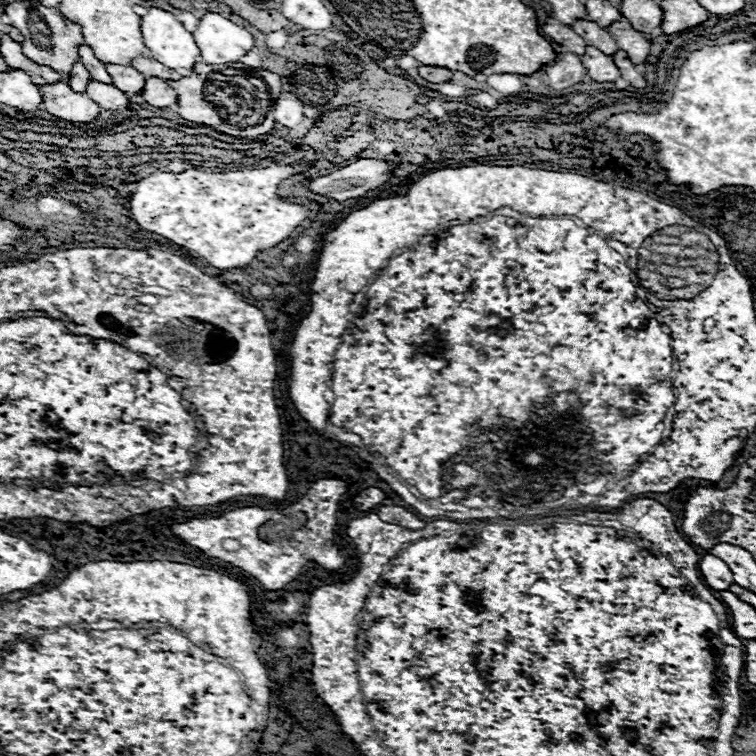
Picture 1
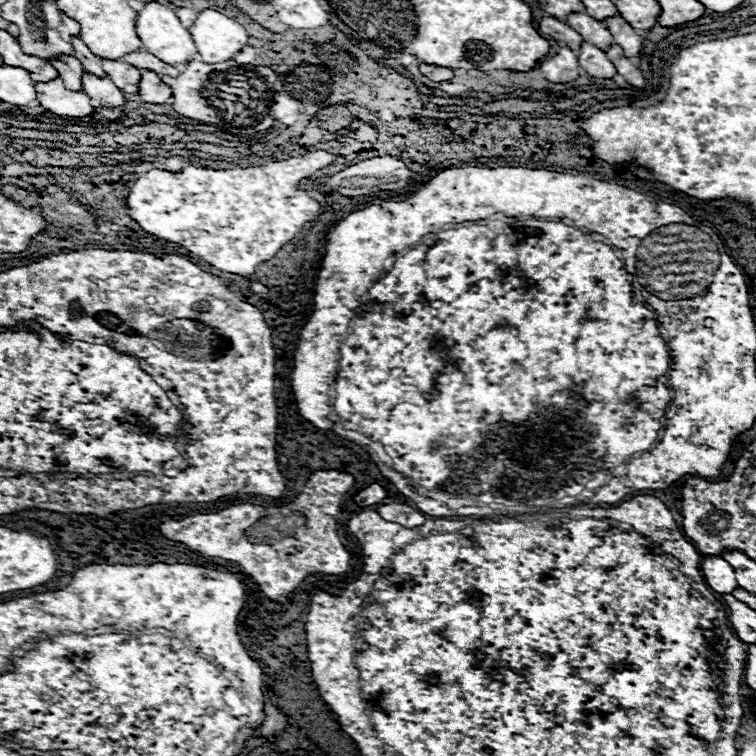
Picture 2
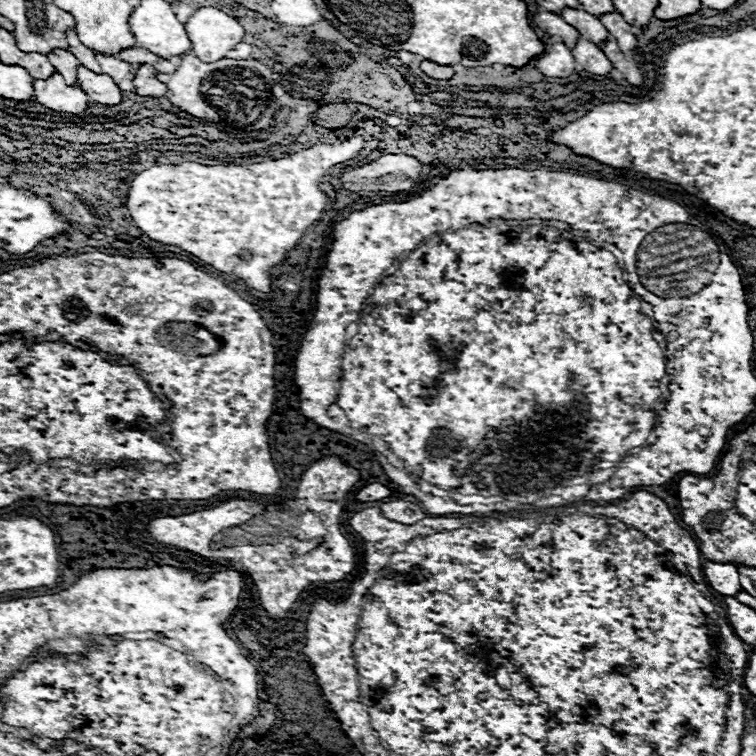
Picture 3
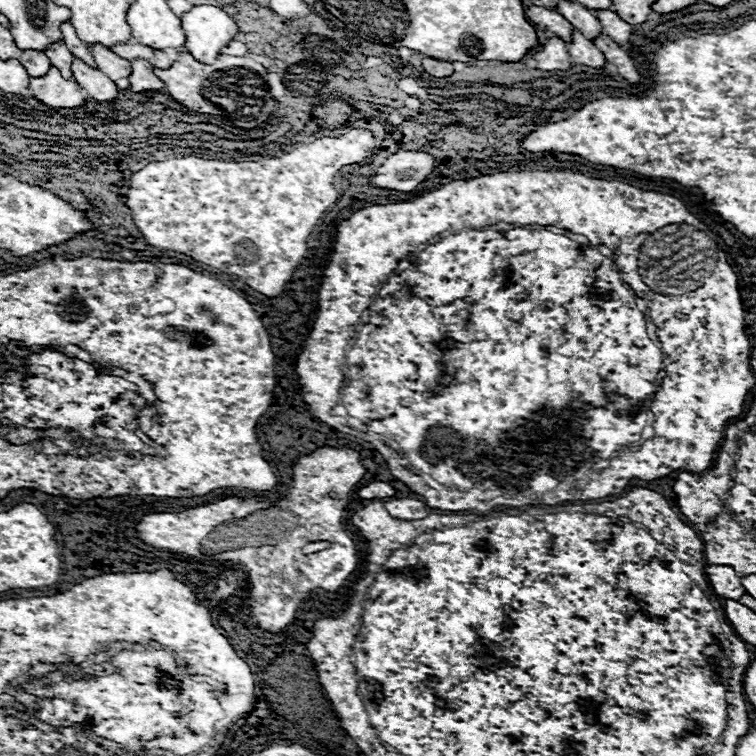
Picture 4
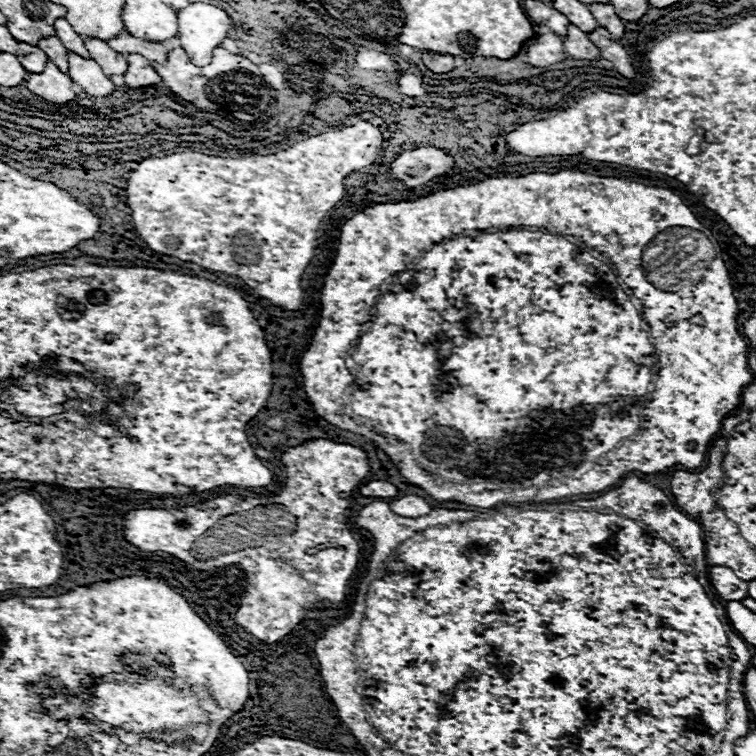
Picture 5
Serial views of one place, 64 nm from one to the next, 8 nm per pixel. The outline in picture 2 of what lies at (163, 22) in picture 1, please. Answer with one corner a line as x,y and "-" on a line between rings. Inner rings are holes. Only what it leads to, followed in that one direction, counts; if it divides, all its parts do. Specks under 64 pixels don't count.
148,2
144,6
144,10
138,12
136,26
138,26
138,36
142,38
144,50
148,50
158,60
162,60
162,62
166,62
170,66
174,66
174,64
186,64
186,62
190,62
198,54
190,32
180,24
180,20
176,18
174,10
162,6
158,2

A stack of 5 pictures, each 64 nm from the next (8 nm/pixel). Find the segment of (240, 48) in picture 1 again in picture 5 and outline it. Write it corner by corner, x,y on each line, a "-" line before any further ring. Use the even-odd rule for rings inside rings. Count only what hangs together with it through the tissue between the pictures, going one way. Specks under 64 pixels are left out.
194,2
178,12
178,42
194,64
210,64
212,52
232,28
228,14
216,6

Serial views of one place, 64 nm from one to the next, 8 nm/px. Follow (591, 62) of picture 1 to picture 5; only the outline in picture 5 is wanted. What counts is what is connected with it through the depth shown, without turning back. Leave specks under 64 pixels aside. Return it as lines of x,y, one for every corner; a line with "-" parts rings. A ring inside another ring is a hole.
574,24
568,26
568,36
564,38
564,46
566,46
566,54
574,60
598,60
600,58
600,50

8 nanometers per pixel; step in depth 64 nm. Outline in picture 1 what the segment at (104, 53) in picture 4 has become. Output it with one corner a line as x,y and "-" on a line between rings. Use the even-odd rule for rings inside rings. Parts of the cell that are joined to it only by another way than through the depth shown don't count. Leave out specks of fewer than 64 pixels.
106,64
108,74
114,78
114,86
118,86
118,90
122,90
124,94
136,94
142,92
146,78
134,70
132,66
120,66
120,64

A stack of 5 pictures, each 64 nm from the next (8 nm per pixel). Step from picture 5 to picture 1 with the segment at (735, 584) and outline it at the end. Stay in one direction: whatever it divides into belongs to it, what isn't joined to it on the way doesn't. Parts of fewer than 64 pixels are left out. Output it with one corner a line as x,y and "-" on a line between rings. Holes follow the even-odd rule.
712,554
702,556
698,570
706,586
710,586
712,590
728,590
730,584
734,582
734,574
730,572
730,568
720,558
714,558

